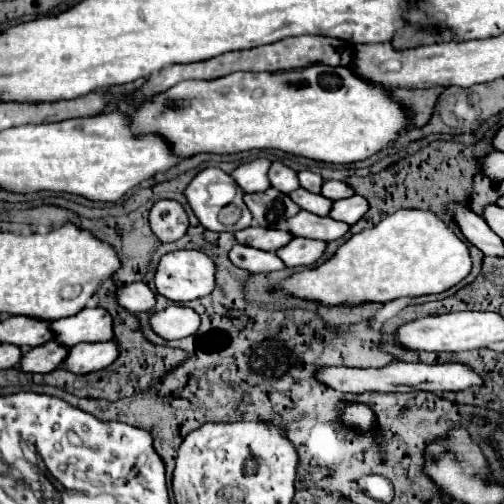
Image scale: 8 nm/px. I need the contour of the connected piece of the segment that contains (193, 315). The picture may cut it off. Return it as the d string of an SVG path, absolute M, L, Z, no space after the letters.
M169 306L167 310L155 312L151 316L151 326L165 340L175 340L175 338L187 338L197 334L201 326L201 318L193 308Z

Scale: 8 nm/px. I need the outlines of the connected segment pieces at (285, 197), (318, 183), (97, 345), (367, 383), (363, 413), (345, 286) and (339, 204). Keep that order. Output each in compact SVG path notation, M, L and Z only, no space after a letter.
M269 188L265 192L245 194L245 204L251 210L255 222L263 228L287 228L287 220L293 218L301 208L289 198L289 194L283 194L275 188Z
M303 170L299 172L299 182L303 188L307 188L309 192L321 192L323 186L323 178L311 170Z
M93 342L93 344L77 344L69 350L69 356L63 362L63 368L75 374L87 374L91 370L103 370L115 362L119 356L119 342Z
M393 362L391 366L383 366L379 370L363 370L363 368L319 368L319 380L323 384L339 390L339 392L415 392L415 390L431 390L431 392L459 392L473 386L483 386L483 376L467 364L423 364L423 362Z
M343 406L341 412L345 426L359 426L361 430L373 430L375 428L375 414L367 406Z
M397 210L395 214L383 218L373 228L367 228L353 238L349 238L327 262L317 268L301 270L291 278L279 284L281 292L295 294L307 300L317 300L327 306L335 304L357 304L363 300L369 302L389 302L403 296L423 296L437 294L453 288L471 272L471 254L461 238L451 234L449 226L431 210Z
M351 196L351 198L343 198L343 200L335 200L333 208L331 208L331 218L335 220L343 220L349 226L355 224L365 212L369 210L369 202L363 196Z

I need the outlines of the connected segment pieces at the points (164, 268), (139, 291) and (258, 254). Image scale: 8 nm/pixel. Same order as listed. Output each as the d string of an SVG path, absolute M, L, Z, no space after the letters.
M175 250L161 258L155 274L157 292L175 302L197 300L215 290L215 262L201 250Z
M133 282L119 290L117 300L129 312L151 312L157 304L153 290L145 282Z
M235 244L231 248L229 258L231 258L231 262L235 262L235 266L239 266L243 270L249 270L253 274L273 272L273 270L283 270L285 268L283 260L275 252L263 252L263 250L245 246L245 244Z

